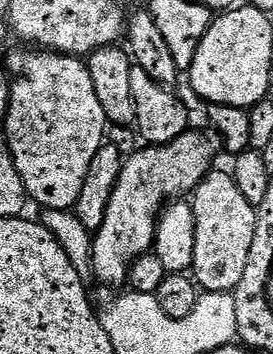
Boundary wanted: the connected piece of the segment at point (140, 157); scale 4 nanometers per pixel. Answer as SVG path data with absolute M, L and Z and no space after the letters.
M187 131L167 145L146 145L139 153L125 158L120 179L112 191L112 199L108 199L108 211L104 215L104 223L92 237L92 270L102 285L127 284L130 265L138 257L144 256L154 248L154 235L158 229L158 218L162 216L164 206L171 199L181 198L198 188L198 184L211 172L214 161L215 146L202 133Z

